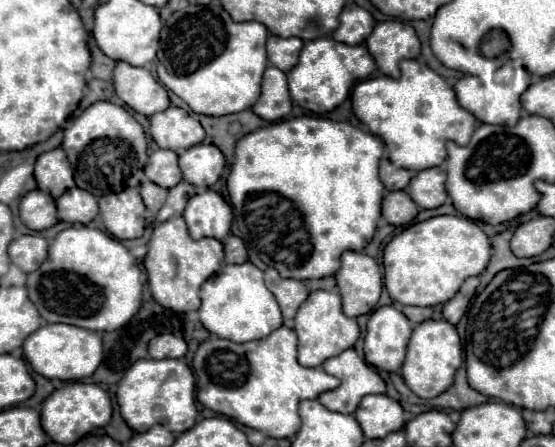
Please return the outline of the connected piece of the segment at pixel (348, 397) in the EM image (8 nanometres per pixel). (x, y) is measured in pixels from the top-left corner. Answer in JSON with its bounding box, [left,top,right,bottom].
[318,348,386,414]

